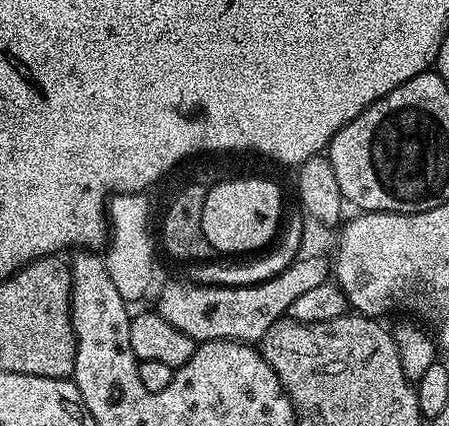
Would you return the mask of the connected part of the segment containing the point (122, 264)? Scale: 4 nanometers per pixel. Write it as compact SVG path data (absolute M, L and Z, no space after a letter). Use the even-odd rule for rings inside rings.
M116 193L108 200L106 208L106 248L108 252L103 252L102 258L106 265L106 273L110 273L110 281L114 281L118 293L120 293L127 303L142 298L148 286L152 283L152 270L156 267L157 244L152 244L152 227L148 224L148 198L144 193Z

